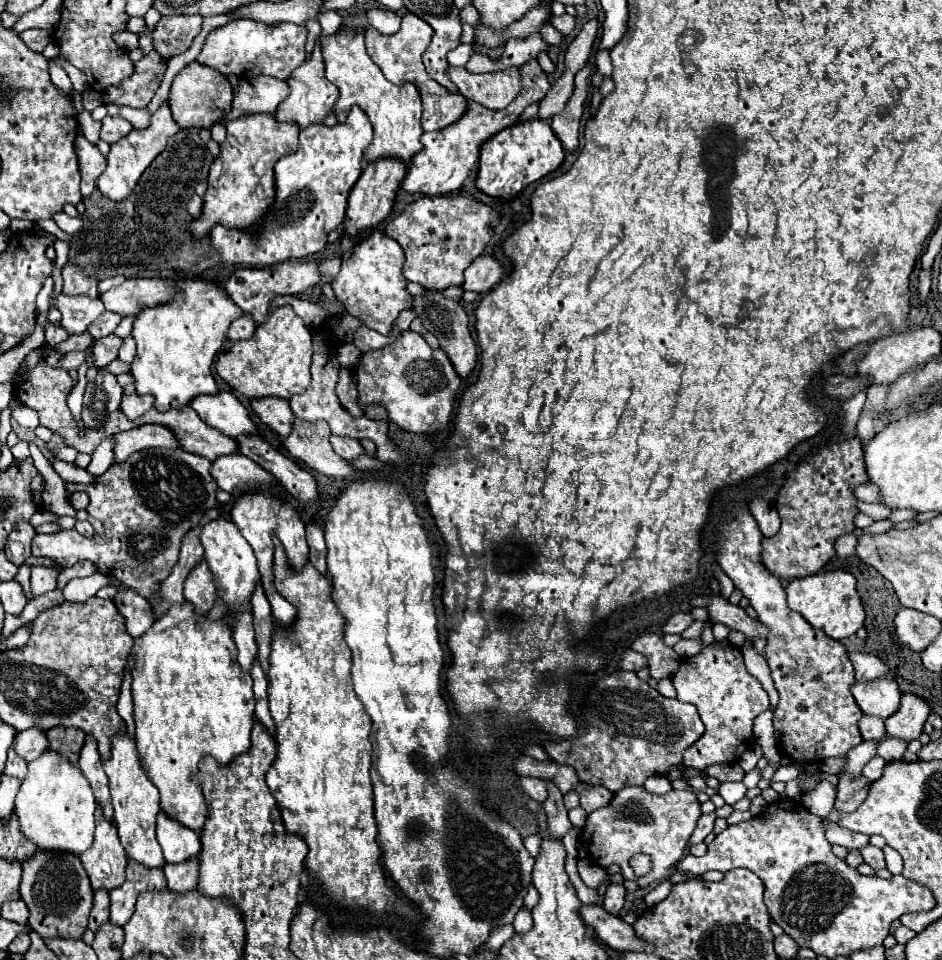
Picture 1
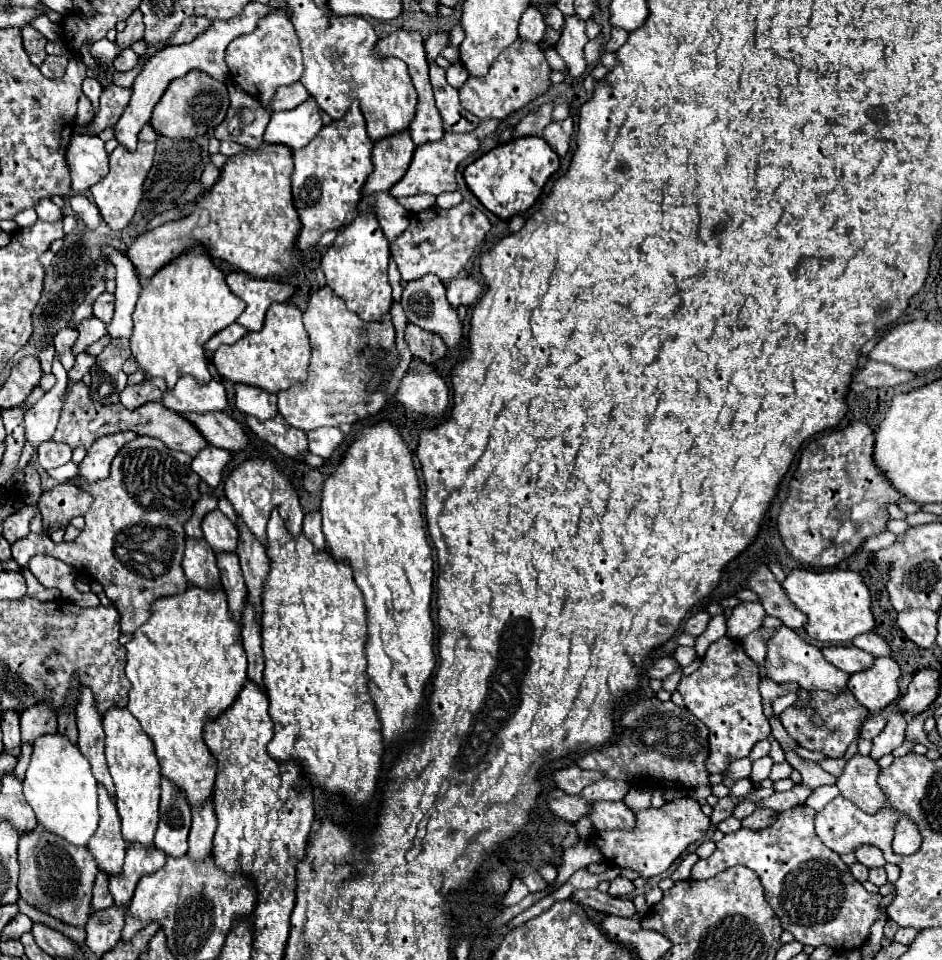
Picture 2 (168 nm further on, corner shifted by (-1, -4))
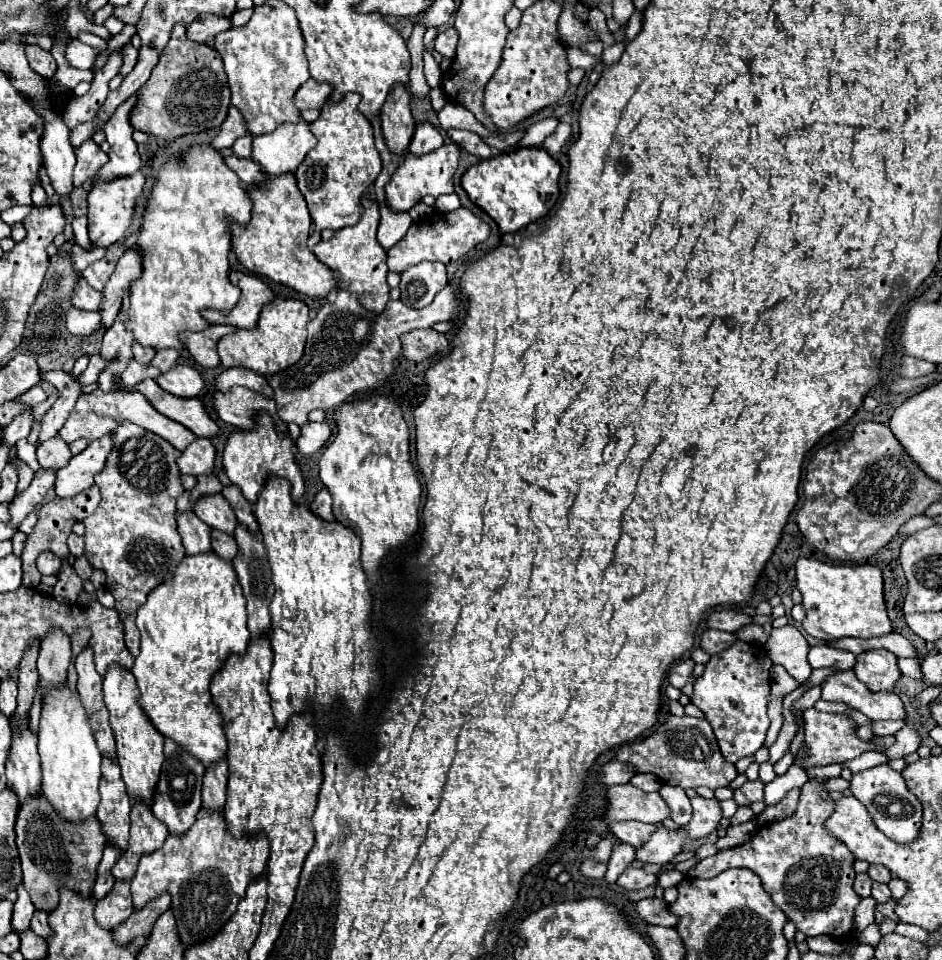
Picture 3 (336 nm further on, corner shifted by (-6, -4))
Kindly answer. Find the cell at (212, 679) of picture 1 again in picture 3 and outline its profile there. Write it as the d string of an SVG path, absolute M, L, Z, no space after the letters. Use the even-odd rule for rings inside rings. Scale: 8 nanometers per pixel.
M215 553L185 557L177 565L173 579L161 583L149 593L147 603L137 611L135 621L141 631L141 653L135 659L131 673L137 679L141 709L163 737L175 739L175 743L203 763L205 769L209 769L209 765L217 765L225 759L227 739L219 721L219 711L211 701L211 679L213 673L225 665L229 655L243 655L249 643L245 599L241 585L237 583L235 569Z

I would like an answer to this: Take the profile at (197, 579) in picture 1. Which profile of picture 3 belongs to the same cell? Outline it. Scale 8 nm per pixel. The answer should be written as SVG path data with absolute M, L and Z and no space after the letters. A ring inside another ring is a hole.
M177 513L177 527L187 555L211 551L211 527L205 525L195 513Z

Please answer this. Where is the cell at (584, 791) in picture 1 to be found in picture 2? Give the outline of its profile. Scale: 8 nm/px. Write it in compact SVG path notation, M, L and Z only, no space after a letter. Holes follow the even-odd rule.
M596 801L596 811L592 811L590 821L598 831L630 831L636 825L636 815L622 801Z

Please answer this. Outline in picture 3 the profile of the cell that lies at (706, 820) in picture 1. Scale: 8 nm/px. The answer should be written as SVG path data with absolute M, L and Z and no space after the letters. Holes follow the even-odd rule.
M747 781L745 785L741 785L739 789L735 789L735 795L733 795L733 801L743 807L743 805L751 805L755 801L763 801L765 795L763 795L763 783L761 781Z

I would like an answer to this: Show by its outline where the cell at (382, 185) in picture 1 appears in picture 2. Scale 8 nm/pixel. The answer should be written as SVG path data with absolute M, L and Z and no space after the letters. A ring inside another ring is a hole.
M400 131L376 141L372 151L374 171L364 185L364 193L374 195L378 191L388 191L394 183L398 183L410 165L414 149L416 145L410 131Z

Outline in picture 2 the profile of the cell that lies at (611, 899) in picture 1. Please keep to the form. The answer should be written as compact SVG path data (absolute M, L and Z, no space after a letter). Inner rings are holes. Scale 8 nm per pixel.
M616 877L614 881L610 881L610 895L612 897L620 897L620 895L630 895L632 891L634 891L636 887L634 887L634 883L630 881L630 879L626 879L626 877Z

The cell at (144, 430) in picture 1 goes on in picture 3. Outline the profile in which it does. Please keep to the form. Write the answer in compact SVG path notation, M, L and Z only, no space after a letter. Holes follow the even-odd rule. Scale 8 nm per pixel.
M103 435L97 441L91 441L85 451L75 455L67 467L59 471L59 481L55 481L57 497L73 497L89 489L105 467L105 459L113 449L113 435Z

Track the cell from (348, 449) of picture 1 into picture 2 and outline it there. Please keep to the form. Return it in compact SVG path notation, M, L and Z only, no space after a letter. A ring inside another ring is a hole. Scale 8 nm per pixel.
M318 427L308 431L306 435L308 435L308 451L324 459L334 457L344 441L344 435L338 431L338 427Z

